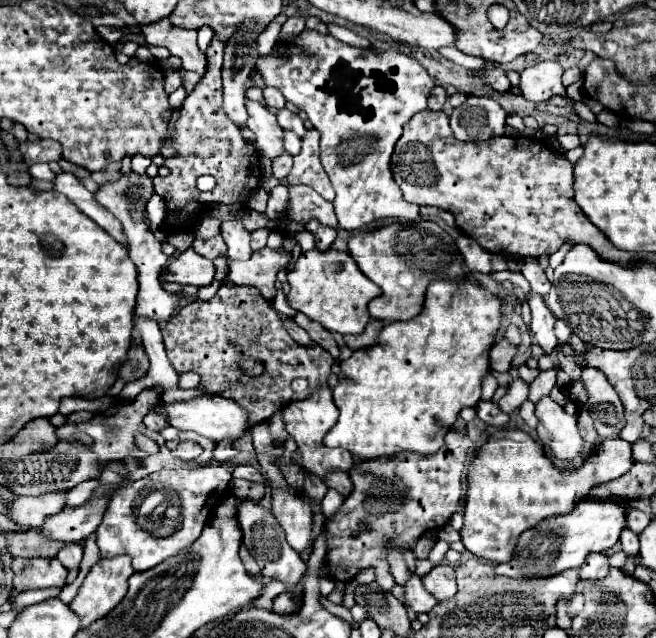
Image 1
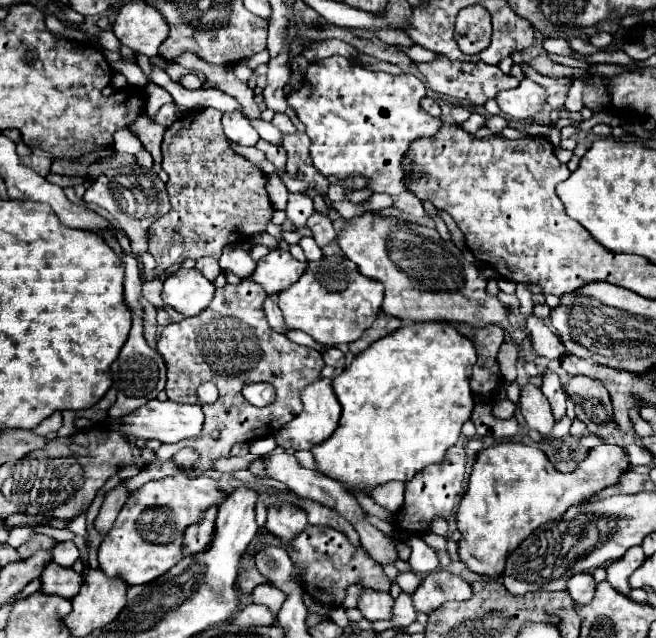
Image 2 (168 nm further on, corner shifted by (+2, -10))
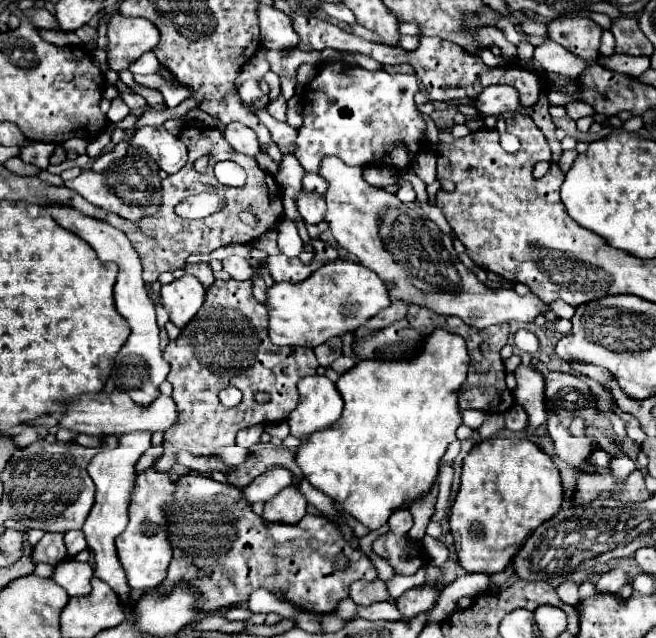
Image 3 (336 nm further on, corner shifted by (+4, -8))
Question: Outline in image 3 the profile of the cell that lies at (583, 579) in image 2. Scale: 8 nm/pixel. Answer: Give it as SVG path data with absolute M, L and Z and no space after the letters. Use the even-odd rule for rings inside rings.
M562 582L558 588L556 588L558 596L562 602L570 604L570 606L576 606L576 596L578 596L578 584L574 582Z

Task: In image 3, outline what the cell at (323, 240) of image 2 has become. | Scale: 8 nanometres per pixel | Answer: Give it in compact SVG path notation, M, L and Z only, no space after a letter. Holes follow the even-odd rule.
M300 190L296 196L296 206L298 206L304 222L308 222L308 224L320 224L324 220L326 202L320 194Z

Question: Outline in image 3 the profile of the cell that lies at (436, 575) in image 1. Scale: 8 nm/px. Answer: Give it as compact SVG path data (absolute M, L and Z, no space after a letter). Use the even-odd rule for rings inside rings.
M424 584L422 588L412 588L404 592L400 598L396 598L396 608L404 618L412 618L432 610L436 604L436 598L438 598L438 590Z

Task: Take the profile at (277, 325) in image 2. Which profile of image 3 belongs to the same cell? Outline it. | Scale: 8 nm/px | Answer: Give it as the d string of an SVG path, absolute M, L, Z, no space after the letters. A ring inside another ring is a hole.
M258 262L258 266L254 268L254 274L252 274L252 292L254 292L254 298L264 302L264 296L266 296L266 290L270 288L272 280L270 280L270 272L264 270L264 262Z

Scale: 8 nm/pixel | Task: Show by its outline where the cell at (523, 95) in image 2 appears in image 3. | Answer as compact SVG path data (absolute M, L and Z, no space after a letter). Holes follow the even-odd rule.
M488 86L476 98L476 108L482 116L502 116L520 110L518 92L508 86Z

